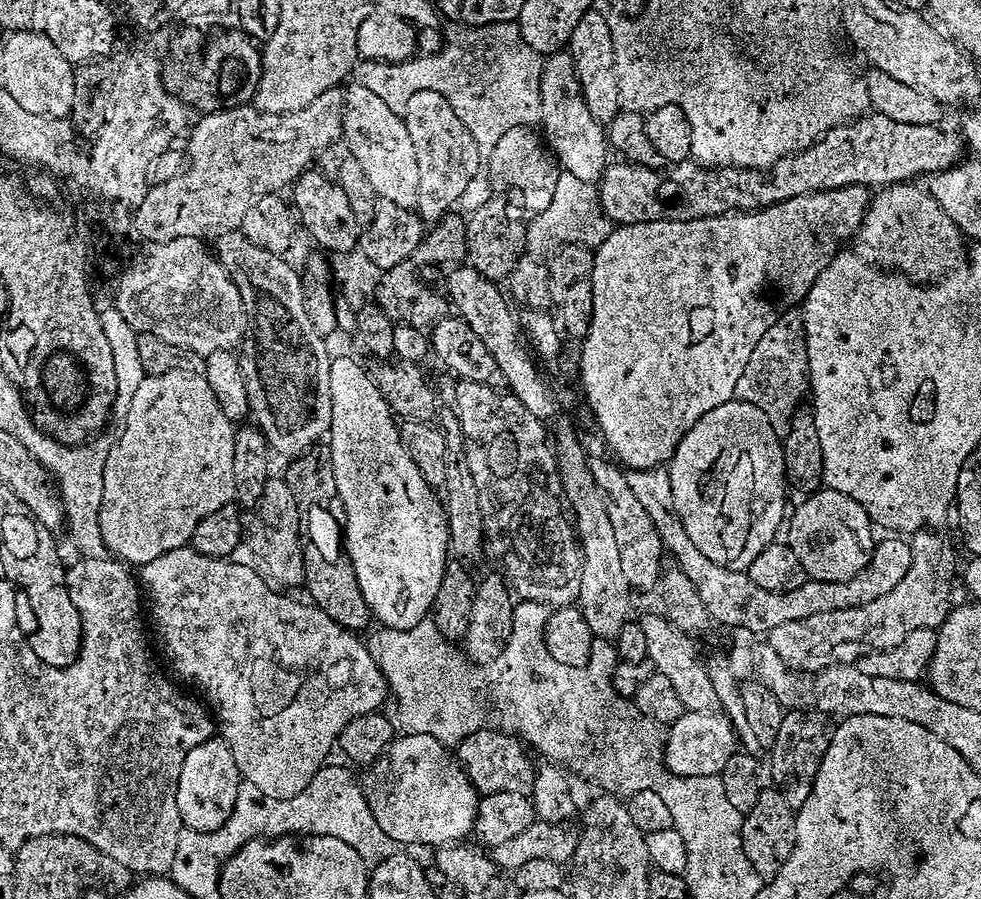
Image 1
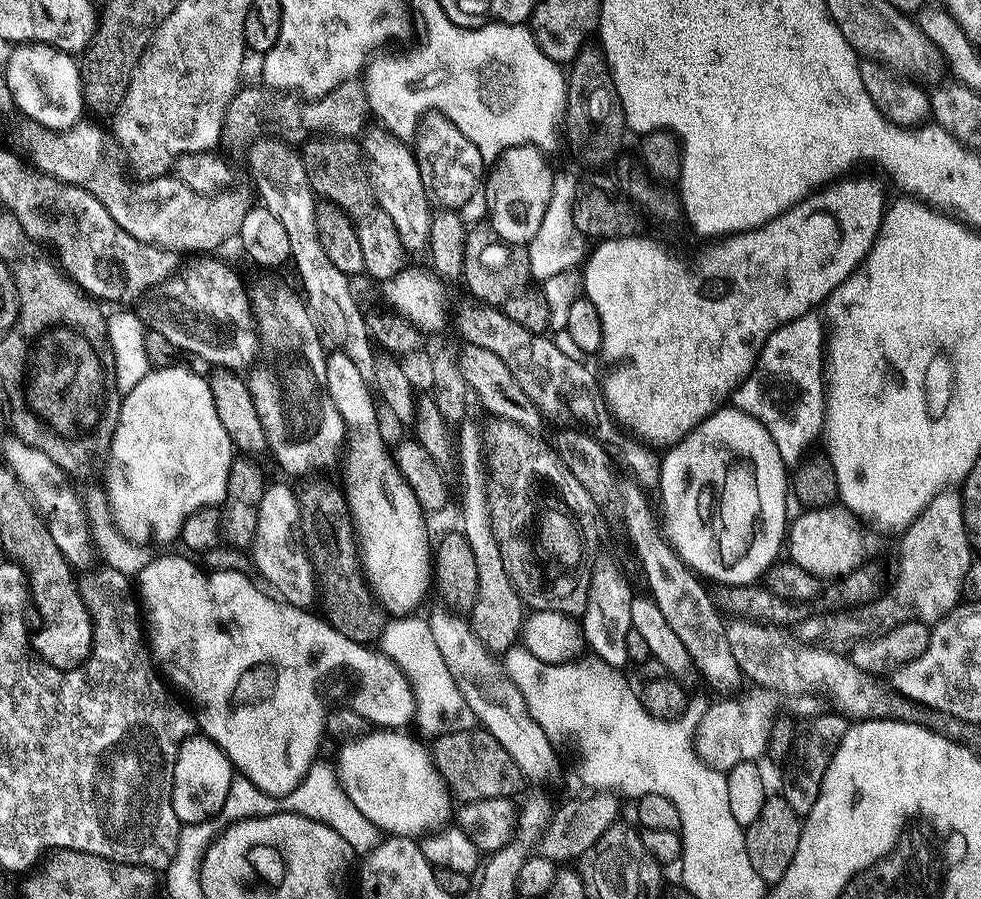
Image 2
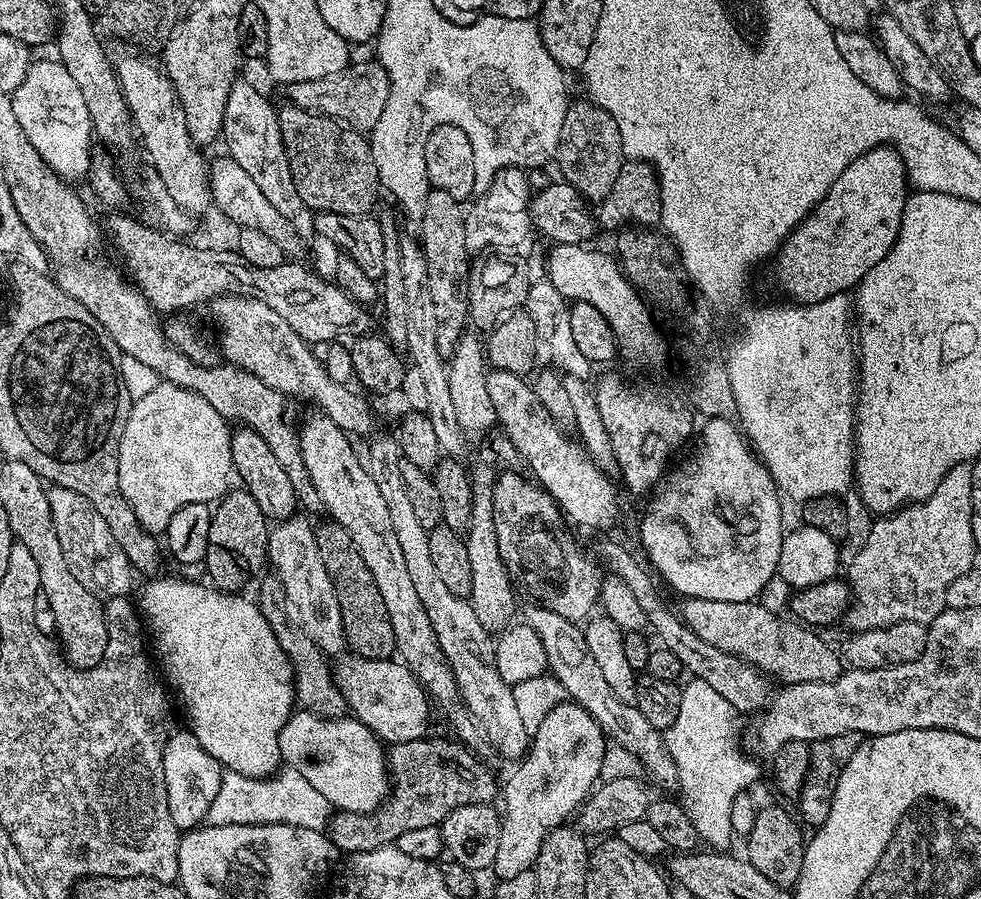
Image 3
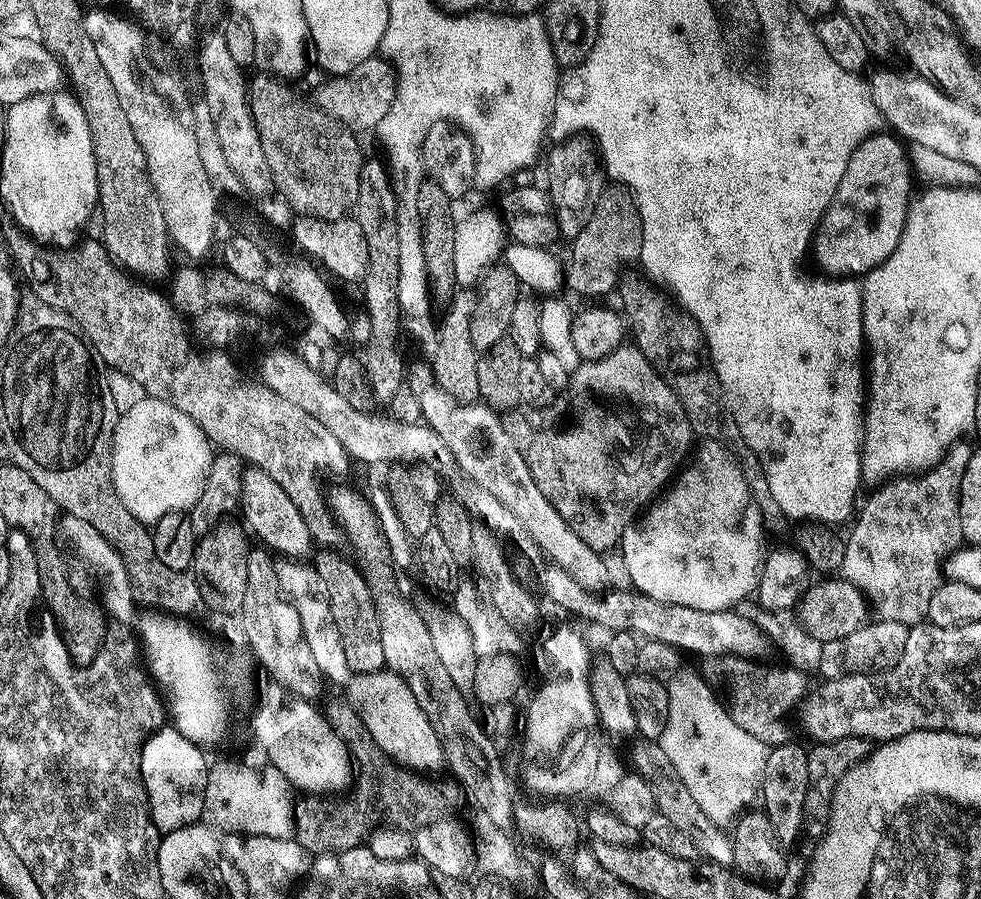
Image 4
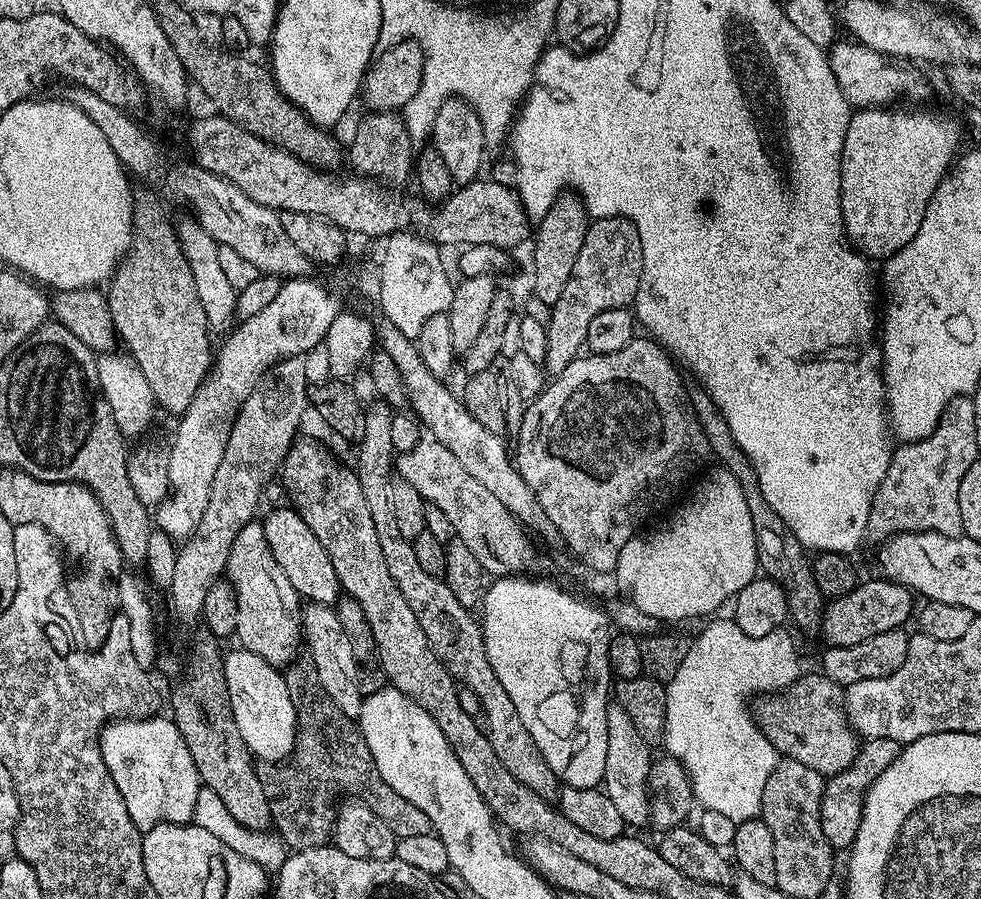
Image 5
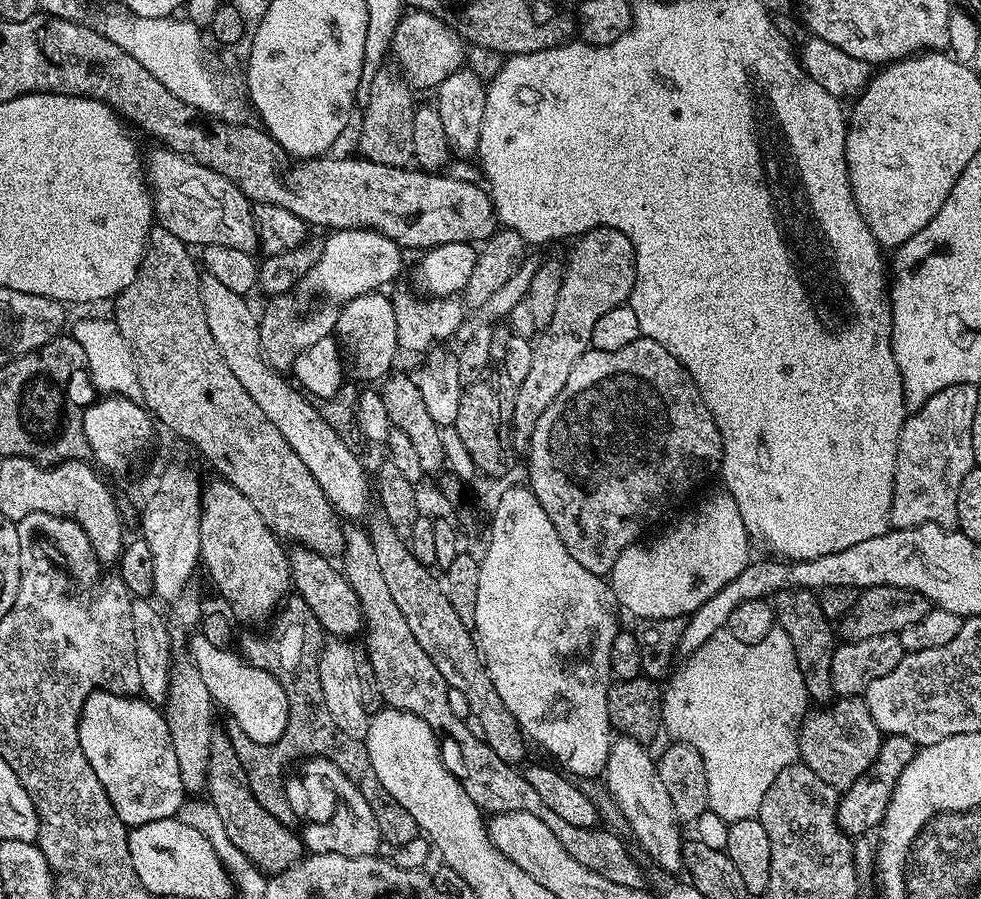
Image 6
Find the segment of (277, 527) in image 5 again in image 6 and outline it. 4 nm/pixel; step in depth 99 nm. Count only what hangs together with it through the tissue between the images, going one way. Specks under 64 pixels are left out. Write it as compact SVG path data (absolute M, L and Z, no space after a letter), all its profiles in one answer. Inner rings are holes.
M299 546L293 547L287 555L291 587L295 595L302 597L306 606L314 610L314 618L318 618L329 637L352 638L356 631L364 628L364 615L358 606L358 594L354 594L354 586L346 582L343 571L337 565L335 568L332 565L335 563L329 557Z

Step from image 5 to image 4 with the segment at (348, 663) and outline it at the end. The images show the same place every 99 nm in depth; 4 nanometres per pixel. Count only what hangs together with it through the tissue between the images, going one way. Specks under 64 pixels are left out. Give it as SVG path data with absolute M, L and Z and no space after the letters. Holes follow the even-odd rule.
M280 558L275 561L278 576L278 586L284 599L298 612L298 619L302 624L302 634L306 643L318 662L323 679L328 684L347 685L353 673L350 666L346 666L346 650L342 650L342 634L338 634L338 625L334 623L334 614L330 611L330 594L326 590L326 582L322 582L315 567L309 563Z

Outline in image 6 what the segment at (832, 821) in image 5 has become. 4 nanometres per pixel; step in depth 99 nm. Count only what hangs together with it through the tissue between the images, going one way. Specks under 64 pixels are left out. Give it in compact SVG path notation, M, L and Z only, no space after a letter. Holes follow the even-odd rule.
M885 735L881 739L878 758L874 758L870 770L866 770L866 774L862 774L862 778L858 778L858 782L843 789L842 795L836 801L838 826L846 835L859 838L859 836L866 835L867 832L875 833L879 829L886 810L890 806L894 786L898 786L898 778L902 778L902 770L906 770L906 766L910 766L917 751L918 745L905 736Z

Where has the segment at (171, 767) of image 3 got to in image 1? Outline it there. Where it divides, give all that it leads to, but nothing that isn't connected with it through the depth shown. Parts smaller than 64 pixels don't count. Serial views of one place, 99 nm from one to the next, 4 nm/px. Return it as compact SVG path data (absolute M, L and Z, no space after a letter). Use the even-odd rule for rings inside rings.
M209 738L201 744L191 745L179 760L180 769L177 772L175 769L174 772L174 807L179 823L196 832L211 832L212 829L219 828L220 823L232 813L236 791L242 783L240 771L234 762L234 754L223 739Z

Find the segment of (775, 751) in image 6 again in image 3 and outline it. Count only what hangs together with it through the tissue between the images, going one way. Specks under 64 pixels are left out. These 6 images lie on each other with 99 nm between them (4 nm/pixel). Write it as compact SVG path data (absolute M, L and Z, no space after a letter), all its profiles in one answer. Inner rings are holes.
M689 679L688 685L683 685L680 694L680 709L678 710L678 718L674 722L674 726L667 733L666 743L673 753L692 752L696 748L696 744L700 744L700 756L696 756L693 760L680 760L678 764L678 784L692 784L692 788L696 788L696 792L704 792L704 796L698 797L697 800L691 801L690 812L692 816L697 816L699 812L704 812L704 808L708 808L708 812L720 812L720 816L724 816L724 820L730 820L730 810L734 800L745 790L751 789L750 786L756 780L756 764L748 756L740 753L740 748L736 745L736 728L732 725L732 716L734 717L734 709L732 705L726 702L726 698L722 698L721 694L712 689L699 679Z

